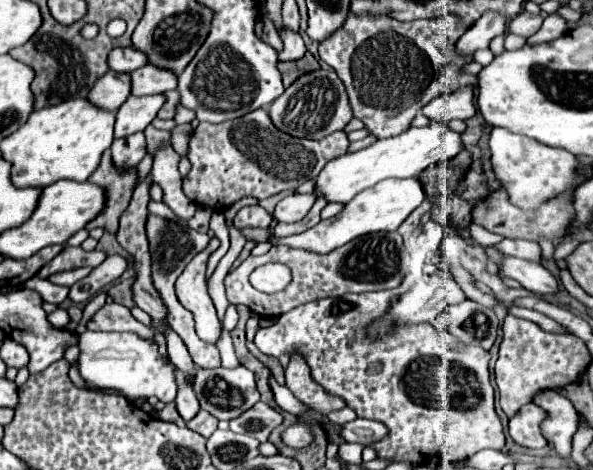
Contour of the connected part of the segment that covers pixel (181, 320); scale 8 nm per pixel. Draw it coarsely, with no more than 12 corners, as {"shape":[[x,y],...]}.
{"shape":[[148,215],[152,281],[168,325],[198,367],[218,367],[216,345],[194,333],[194,315],[178,301],[174,281],[206,233]]}

